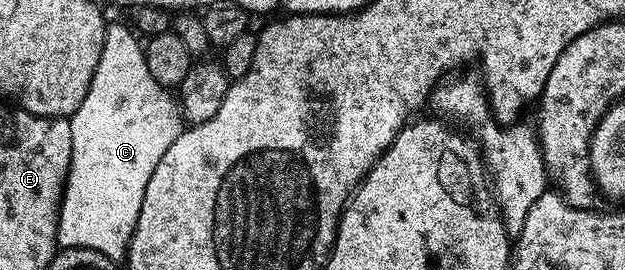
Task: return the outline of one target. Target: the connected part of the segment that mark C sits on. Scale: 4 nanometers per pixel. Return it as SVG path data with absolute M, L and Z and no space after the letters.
M117 21L108 22L106 27L105 41L102 44L101 57L98 60L97 71L94 72L90 81L89 91L86 92L85 99L82 100L81 107L77 109L70 120L70 147L71 161L70 171L67 173L67 180L64 182L63 195L60 200L59 225L58 225L58 246L64 249L91 246L102 253L113 254L124 252L130 244L131 237L135 233L137 219L140 217L141 203L144 201L145 188L148 187L149 179L152 178L153 171L157 169L158 163L164 158L166 151L174 144L177 133L174 133L173 119L171 117L171 101L167 95L168 90L153 79L149 72L146 59L146 52L142 44L138 43L136 37L130 29L123 23Z

